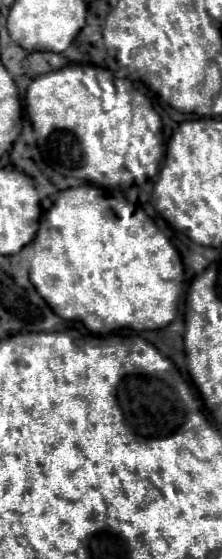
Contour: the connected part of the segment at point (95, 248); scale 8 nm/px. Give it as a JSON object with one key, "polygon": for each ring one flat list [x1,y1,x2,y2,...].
{"polygon":[[82,184,60,192,52,210,40,222,40,230,26,248,30,280,40,296,64,320,80,320,94,334,108,334,116,328,156,330,174,320,182,294,184,268,180,254,156,224,128,202,112,198,104,188]]}

